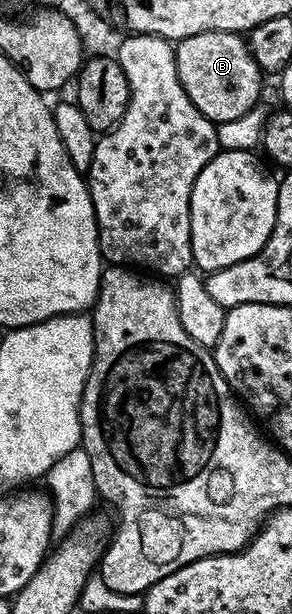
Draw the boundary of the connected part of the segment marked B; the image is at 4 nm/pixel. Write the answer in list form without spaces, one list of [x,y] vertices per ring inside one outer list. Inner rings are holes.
[[[235,31],[194,33],[175,44],[178,77],[194,105],[210,122],[222,124],[242,117],[260,100],[260,66],[250,53],[245,36]]]

